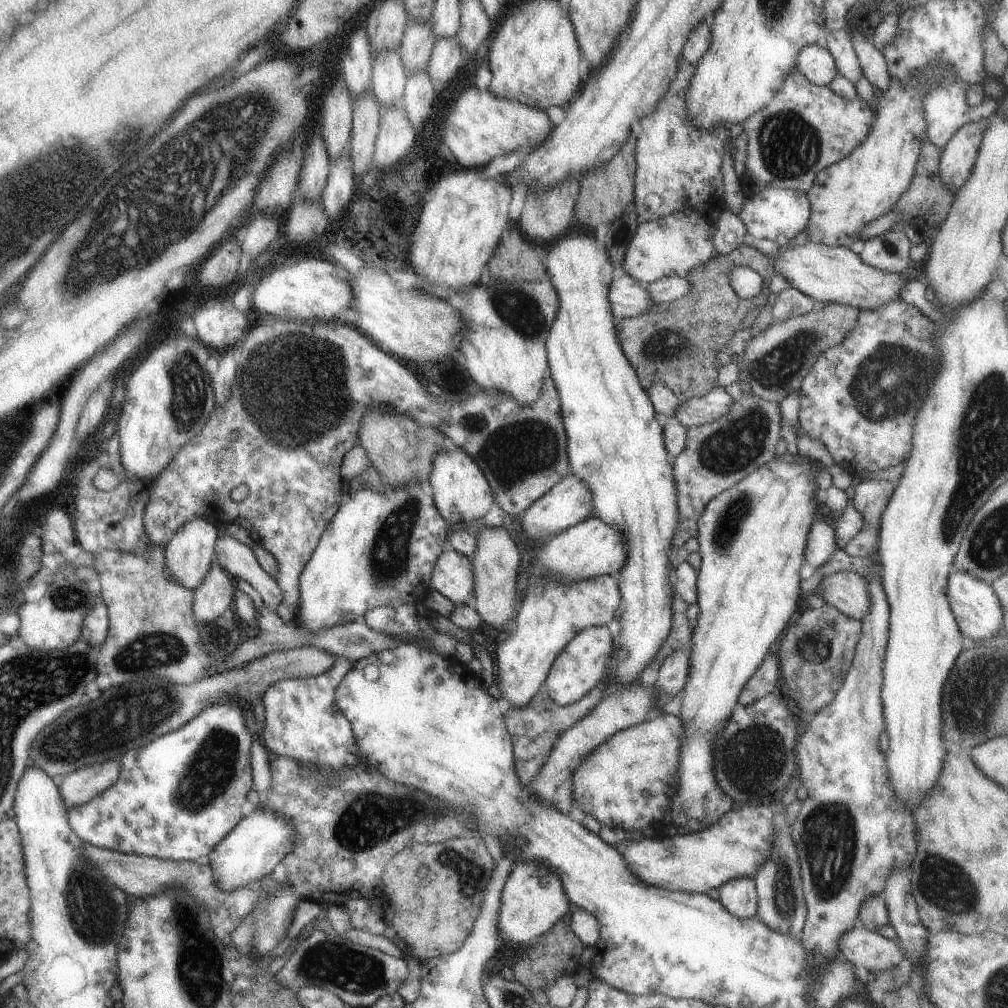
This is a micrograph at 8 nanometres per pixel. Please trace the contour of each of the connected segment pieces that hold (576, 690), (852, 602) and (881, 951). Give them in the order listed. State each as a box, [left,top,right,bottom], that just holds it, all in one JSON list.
[[542,625,612,705],[815,571,870,620],[838,924,905,973]]

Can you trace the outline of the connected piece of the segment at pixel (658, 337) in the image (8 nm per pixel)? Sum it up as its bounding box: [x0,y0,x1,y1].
[614,242,769,403]

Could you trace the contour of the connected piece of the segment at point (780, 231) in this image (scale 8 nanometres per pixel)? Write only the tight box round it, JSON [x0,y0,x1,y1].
[737,187,810,247]

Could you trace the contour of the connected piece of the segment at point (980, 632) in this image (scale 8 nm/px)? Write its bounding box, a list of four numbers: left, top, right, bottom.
[945,570,1003,643]

